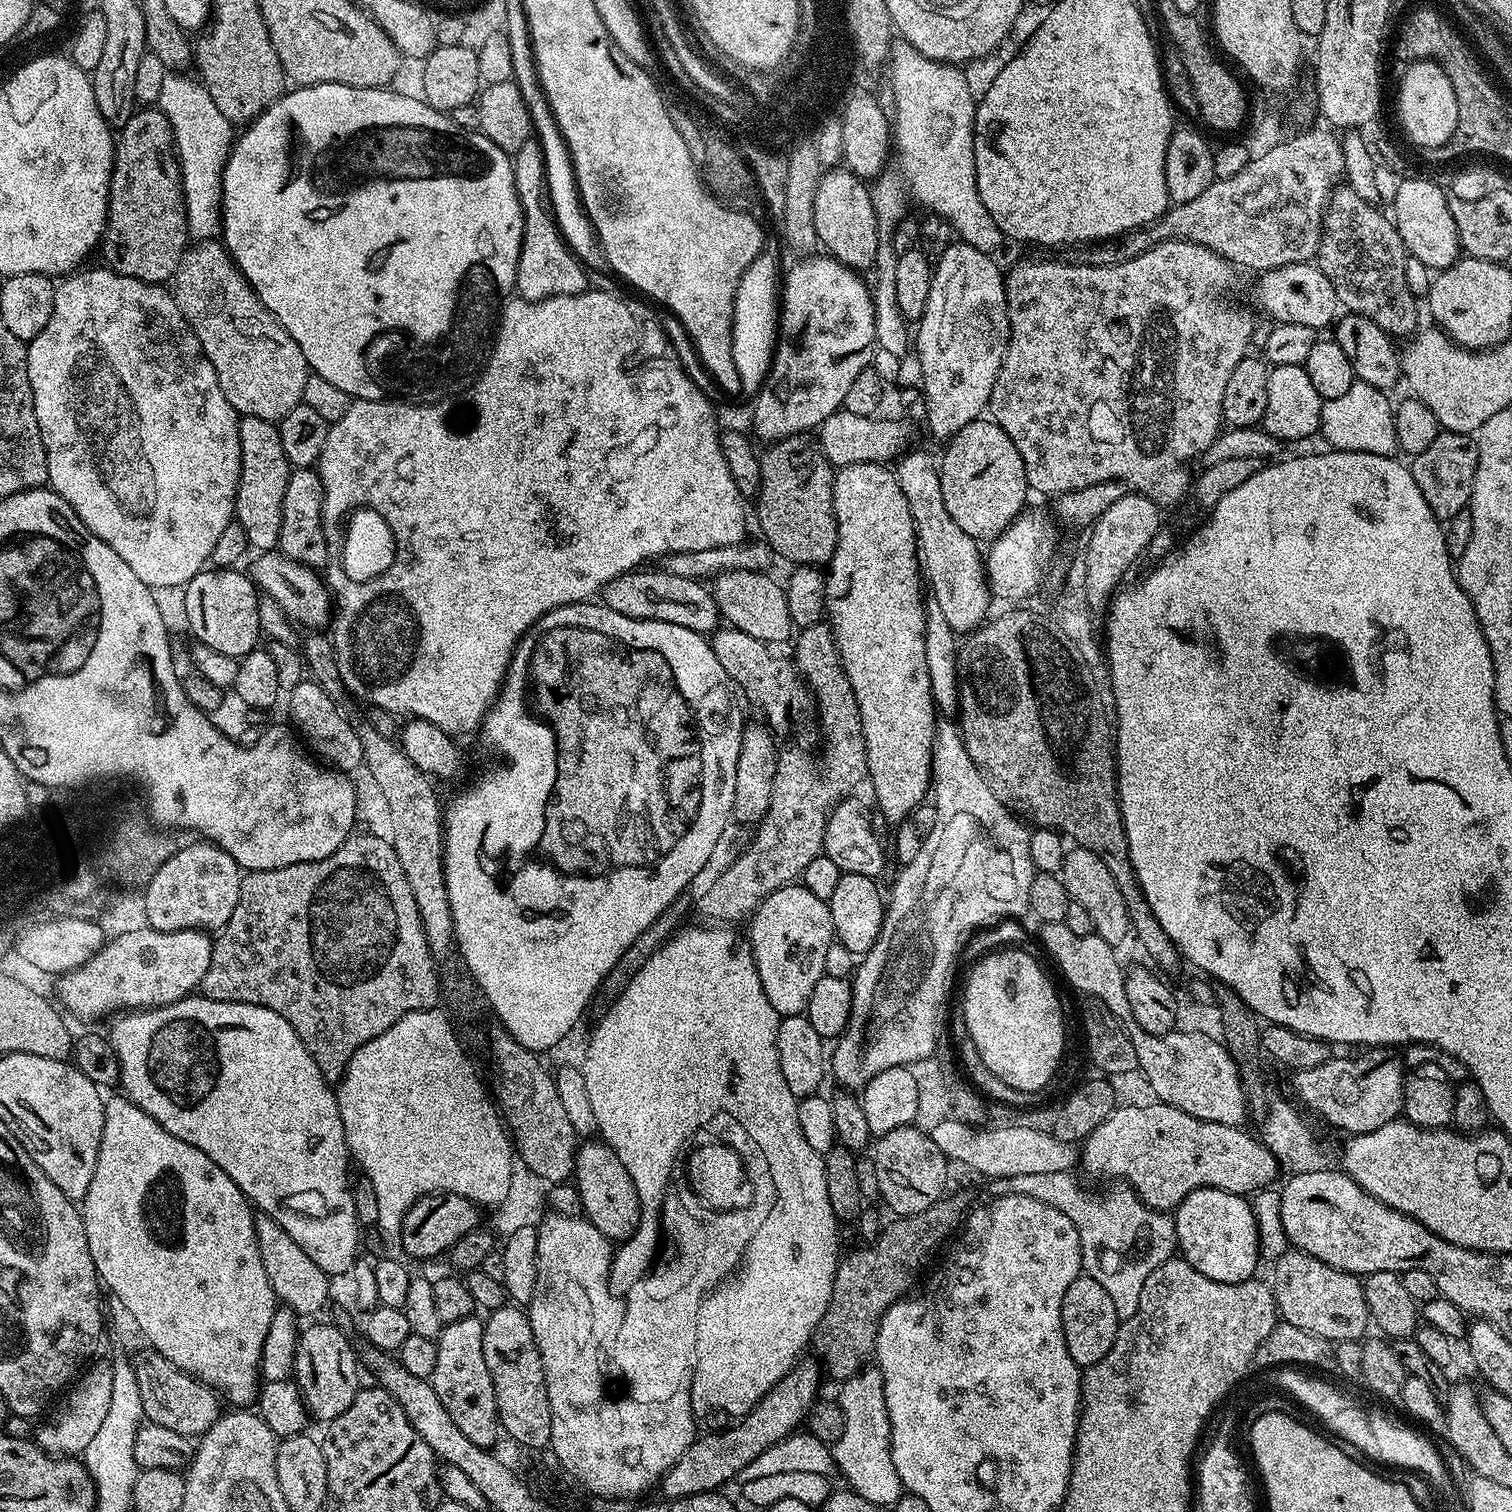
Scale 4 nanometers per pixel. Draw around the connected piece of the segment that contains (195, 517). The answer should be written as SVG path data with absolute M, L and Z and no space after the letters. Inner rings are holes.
M107 266L88 268L85 272L69 275L59 281L54 298L54 314L46 322L46 330L33 340L27 341L28 377L34 398L34 414L38 418L40 432L48 451L48 484L82 518L82 522L93 532L142 582L153 590L159 588L183 589L199 572L205 571L212 559L212 551L222 530L233 523L236 511L236 487L240 477L240 439L238 414L226 402L218 374L210 366L210 358L202 350L202 342L186 322L182 310L176 305L176 297L167 287L147 284L138 278L126 278Z

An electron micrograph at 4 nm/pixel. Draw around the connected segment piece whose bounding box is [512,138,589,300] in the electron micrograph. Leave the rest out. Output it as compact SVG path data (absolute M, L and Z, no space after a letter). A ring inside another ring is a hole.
M539 139L528 140L522 150L514 153L512 169L516 193L524 211L524 237L518 258L515 291L525 300L545 300L551 296L571 296L585 291L589 287L585 265L576 259L571 248L565 244L560 227L556 225L556 217L552 215L544 151Z

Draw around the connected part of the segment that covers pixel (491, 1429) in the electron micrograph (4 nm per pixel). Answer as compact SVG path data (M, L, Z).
M471 1314L458 1322L450 1322L441 1327L436 1340L438 1362L434 1366L430 1383L434 1394L438 1394L442 1406L446 1406L450 1418L454 1418L458 1430L462 1430L462 1434L466 1434L470 1442L491 1449L498 1440L496 1387L486 1366L486 1358L482 1354L484 1320L477 1316Z

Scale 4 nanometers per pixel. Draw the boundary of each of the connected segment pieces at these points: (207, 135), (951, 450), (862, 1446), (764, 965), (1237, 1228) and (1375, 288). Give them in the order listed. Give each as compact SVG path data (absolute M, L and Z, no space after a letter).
M176 70L169 71L162 82L158 107L172 127L172 138L180 161L180 184L184 188L188 234L193 241L203 242L213 239L222 228L222 181L224 165L228 163L228 153L234 143L234 126L226 114L214 106L214 98L210 98L199 79L191 80L179 74Z
M991 418L971 420L962 426L947 448L948 453L938 460L946 514L950 514L950 518L954 518L960 529L973 540L991 542L1025 511L1024 499L1030 496L1030 489L1022 454L1018 454L1018 446L1010 442L1010 434Z
M865 1366L860 1371L855 1372L850 1379L843 1381L839 1388L838 1403L840 1413L844 1416L844 1429L839 1440L831 1445L839 1475L844 1475L848 1479L847 1487L851 1491L857 1492L862 1498L866 1498L866 1502L877 1506L883 1506L883 1504L895 1505L902 1495L902 1485L892 1457L892 1427L890 1426L888 1407L886 1406L884 1375L880 1372L879 1367Z
M793 882L764 899L751 913L751 920L747 943L770 1006L782 1018L801 1015L808 1007L814 986L825 975L826 950L834 943L828 901L810 894L803 883Z
M1199 1188L1191 1192L1174 1212L1179 1255L1214 1282L1240 1284L1253 1279L1260 1260L1260 1228L1248 1202L1226 1190Z
M1342 186L1333 193L1324 214L1324 233L1320 236L1320 249L1316 251L1315 263L1330 278L1336 288L1336 298L1344 304L1349 313L1370 318L1382 331L1393 338L1399 336L1411 337L1417 331L1416 304L1417 297L1413 296L1410 286L1406 286L1406 253L1404 243L1396 233L1396 225L1387 215L1379 212L1381 209L1368 204L1349 186Z

